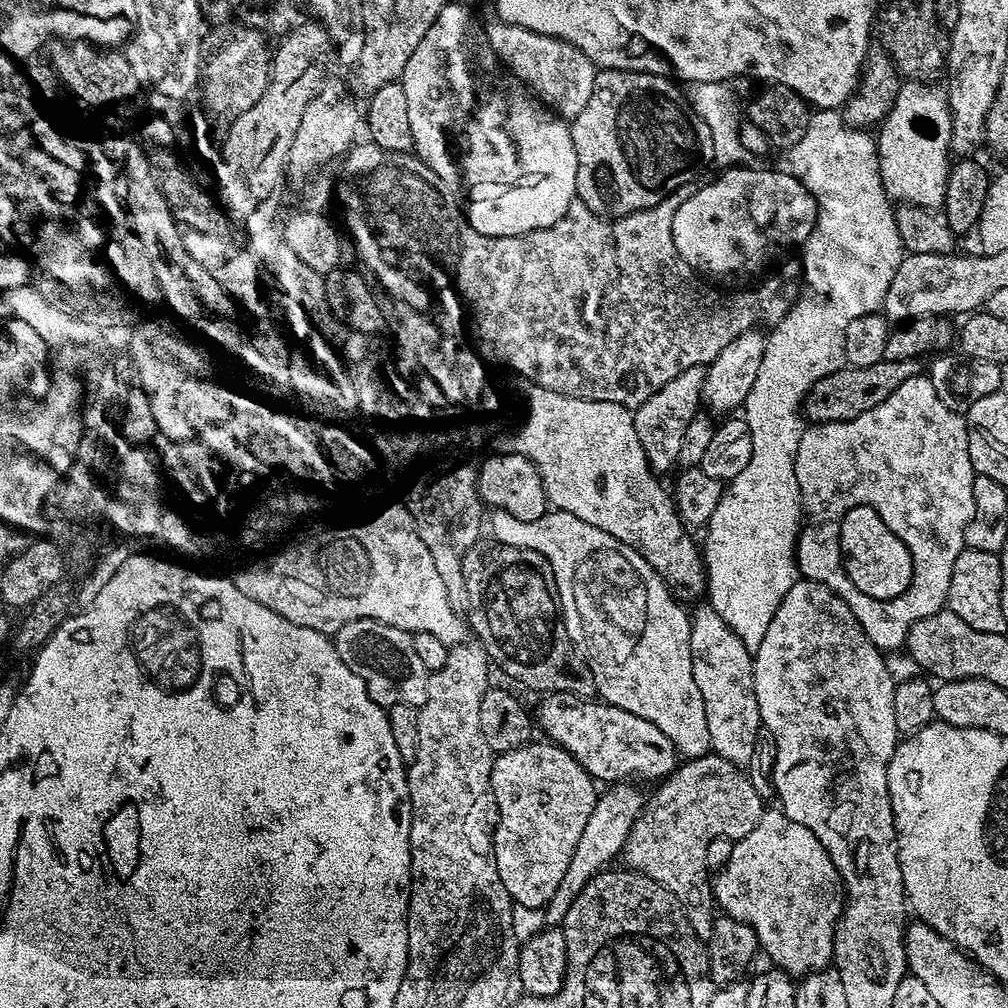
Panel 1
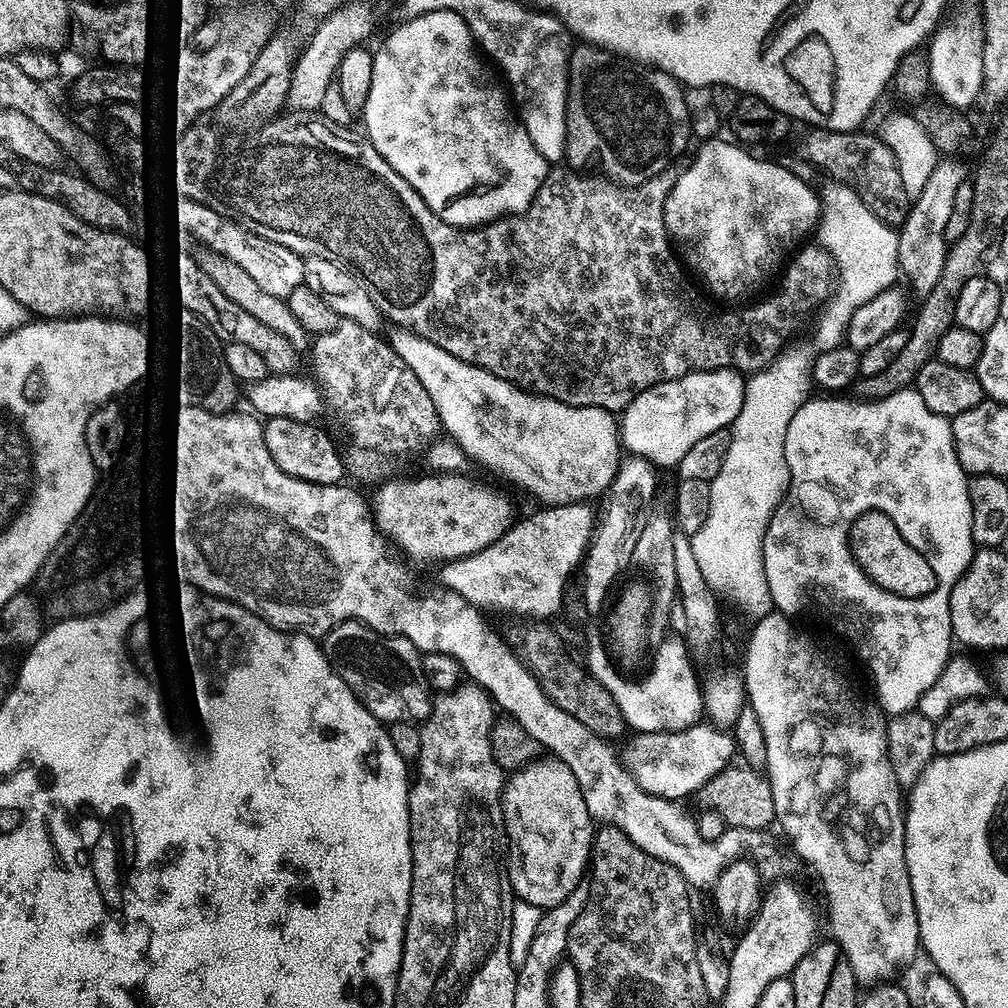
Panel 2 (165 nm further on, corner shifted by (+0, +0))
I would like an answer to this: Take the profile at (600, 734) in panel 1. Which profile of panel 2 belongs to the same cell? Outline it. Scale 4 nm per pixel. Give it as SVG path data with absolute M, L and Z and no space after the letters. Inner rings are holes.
M707 722L696 724L684 732L636 732L630 736L623 741L624 749L618 752L625 771L643 792L673 802L680 802L691 792L692 795L699 793L701 786L734 758L731 735L723 734Z

